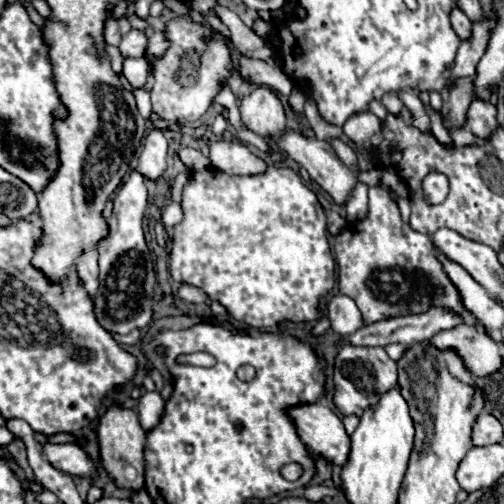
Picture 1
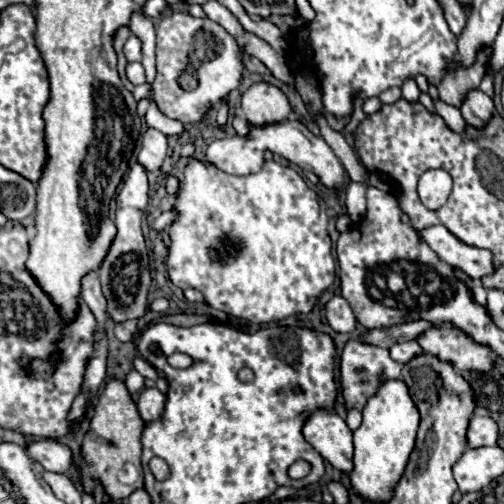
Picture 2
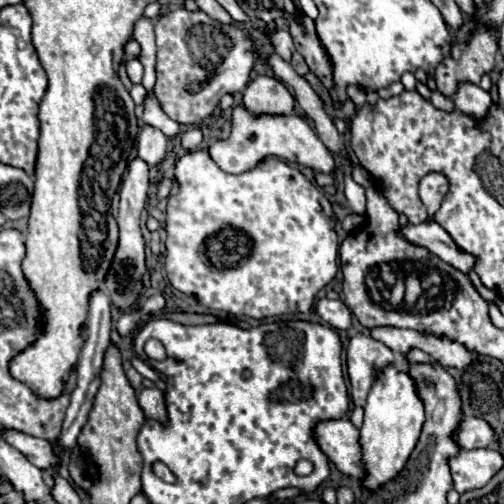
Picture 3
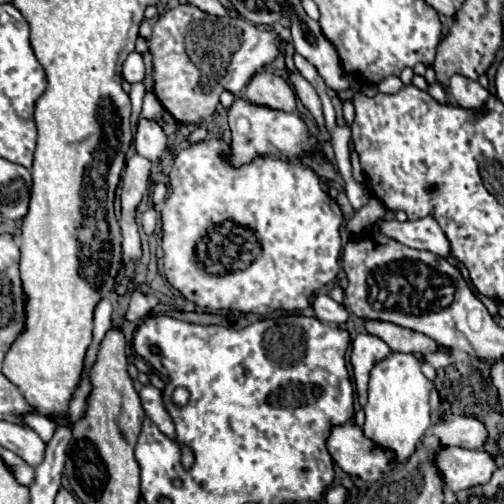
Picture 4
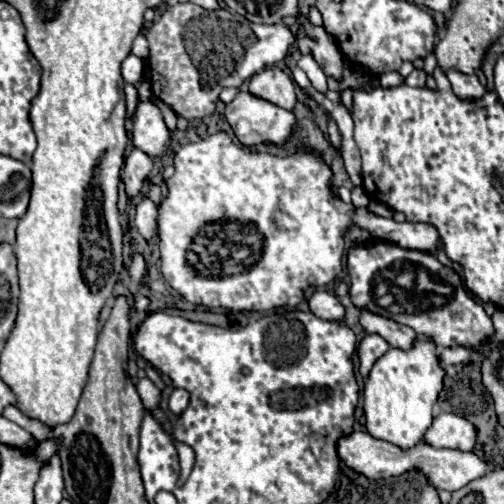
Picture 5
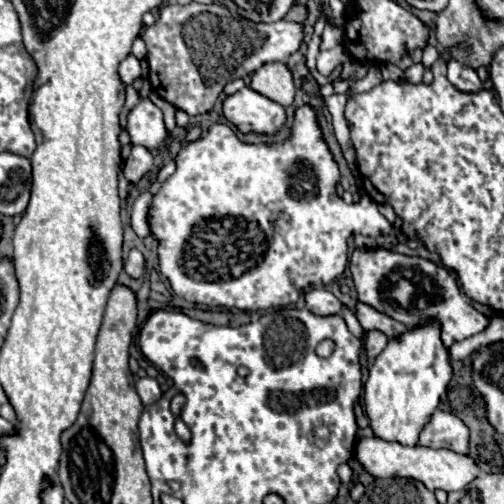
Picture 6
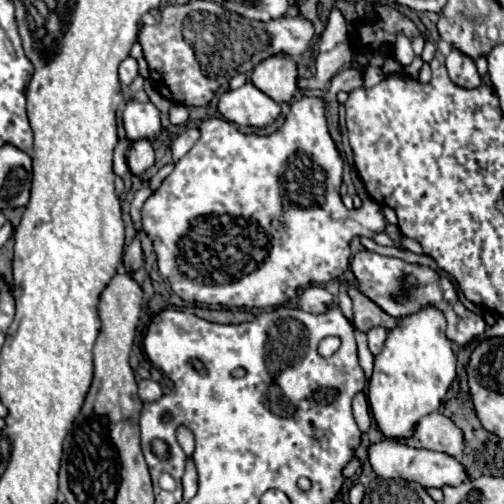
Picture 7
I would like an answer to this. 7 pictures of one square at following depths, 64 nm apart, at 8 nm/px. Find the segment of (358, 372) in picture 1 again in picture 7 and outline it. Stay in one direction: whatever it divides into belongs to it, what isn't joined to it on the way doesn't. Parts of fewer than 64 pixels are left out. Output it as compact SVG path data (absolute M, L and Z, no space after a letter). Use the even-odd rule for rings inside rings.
M376 326L376 328L372 328L370 332L368 332L368 348L370 348L370 352L376 356L380 350L382 350L382 346L384 346L384 340L386 340L386 328L380 328L380 326Z

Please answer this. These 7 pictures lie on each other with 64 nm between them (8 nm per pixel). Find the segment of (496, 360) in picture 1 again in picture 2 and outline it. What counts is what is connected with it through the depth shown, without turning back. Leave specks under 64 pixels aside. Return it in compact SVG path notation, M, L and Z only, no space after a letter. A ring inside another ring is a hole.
M428 328L428 332L420 336L418 344L424 352L452 364L460 372L488 372L492 368L492 350L488 346L474 344L458 328Z

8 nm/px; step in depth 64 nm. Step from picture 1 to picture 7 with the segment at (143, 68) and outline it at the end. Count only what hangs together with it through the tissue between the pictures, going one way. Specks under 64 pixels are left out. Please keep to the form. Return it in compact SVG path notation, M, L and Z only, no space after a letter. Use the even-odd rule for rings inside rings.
M128 56L128 58L124 58L122 62L120 62L120 82L122 84L132 84L132 80L138 76L138 64L136 64L136 60L132 58L132 56Z

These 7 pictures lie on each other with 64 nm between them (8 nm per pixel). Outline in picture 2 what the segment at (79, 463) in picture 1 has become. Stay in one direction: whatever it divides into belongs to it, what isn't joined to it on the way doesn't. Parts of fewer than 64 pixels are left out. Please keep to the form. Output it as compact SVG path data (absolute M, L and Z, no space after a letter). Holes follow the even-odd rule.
M28 440L26 454L50 472L68 472L76 466L70 448L54 440Z

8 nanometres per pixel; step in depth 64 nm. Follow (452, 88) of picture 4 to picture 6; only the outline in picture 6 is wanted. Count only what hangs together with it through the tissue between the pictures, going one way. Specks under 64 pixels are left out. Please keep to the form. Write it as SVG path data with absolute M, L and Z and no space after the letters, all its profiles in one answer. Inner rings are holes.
M456 58L448 60L448 80L462 92L478 92L482 88L476 70L458 62Z

